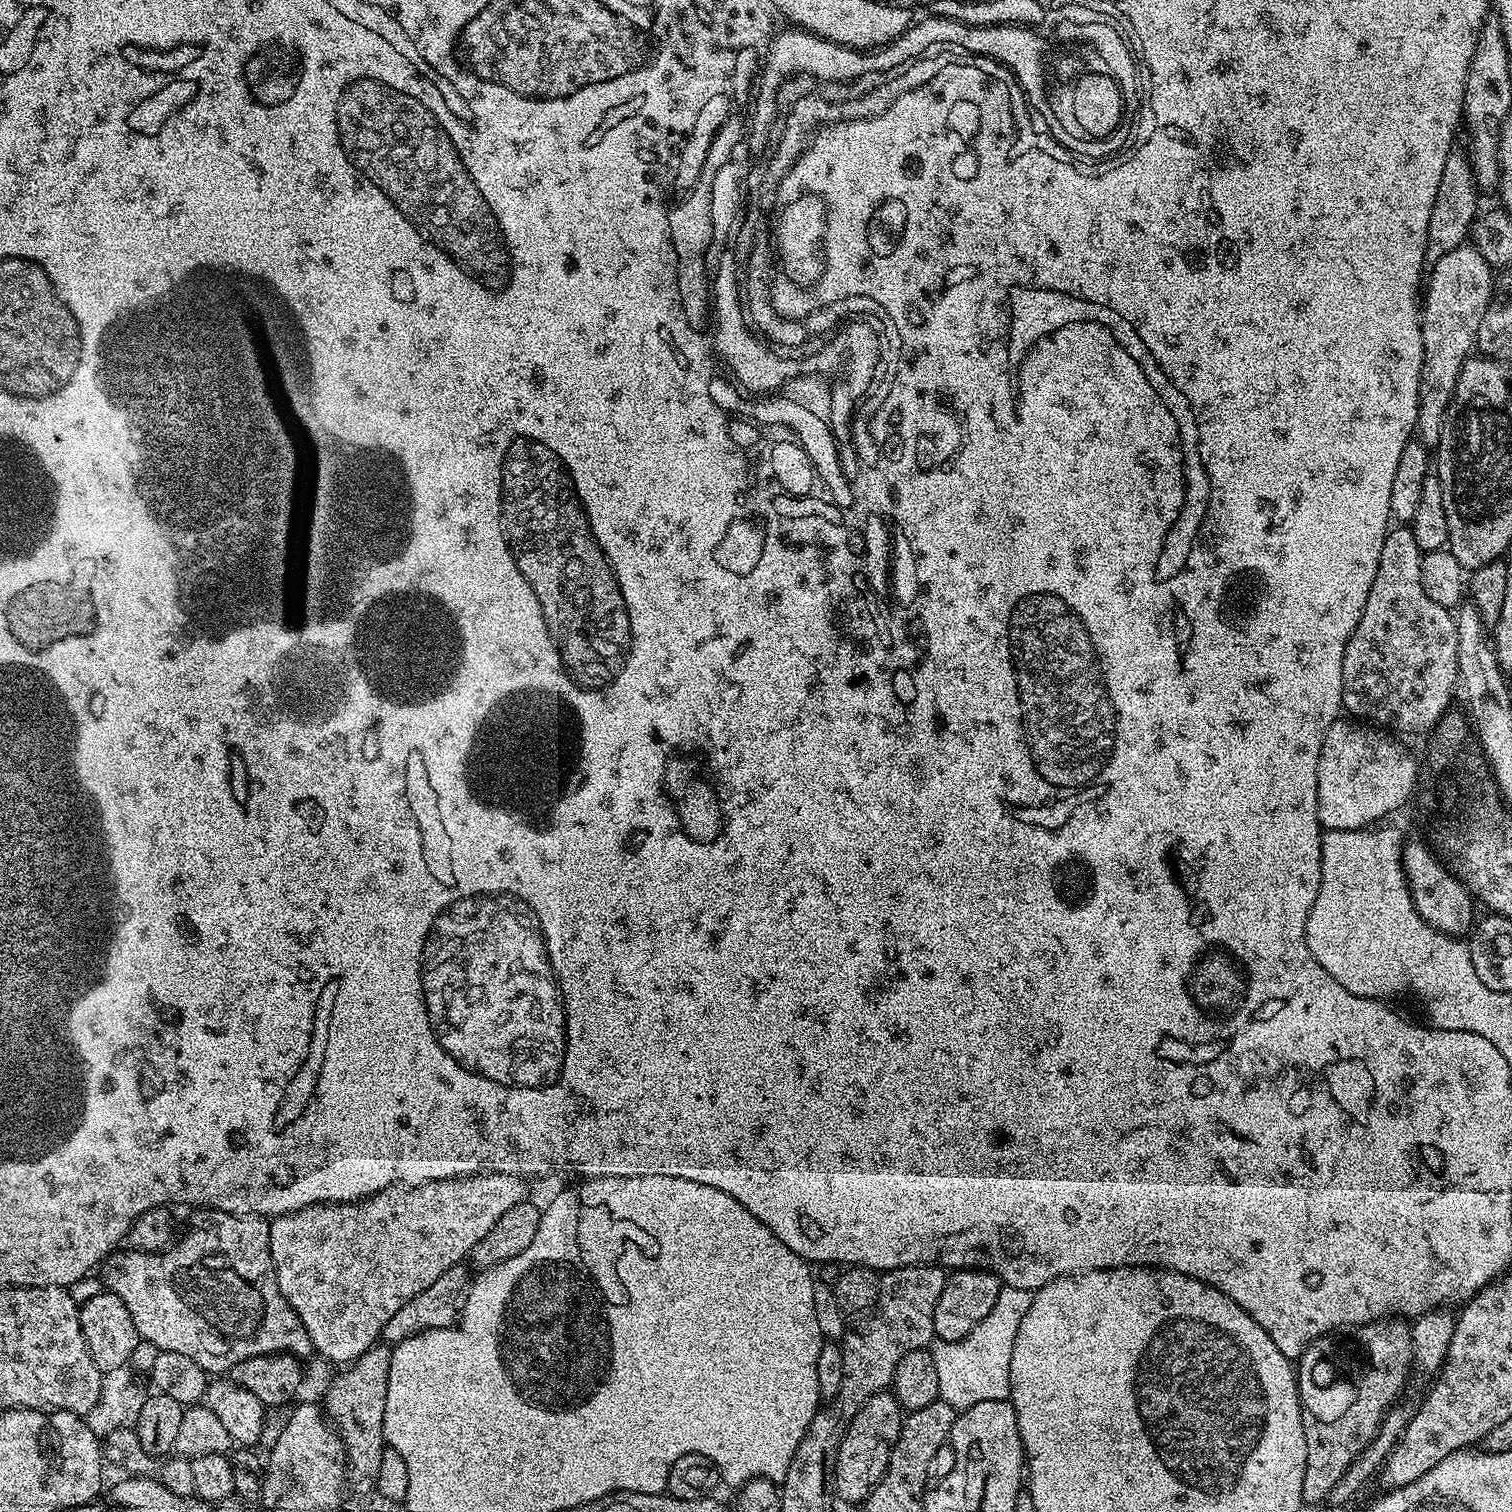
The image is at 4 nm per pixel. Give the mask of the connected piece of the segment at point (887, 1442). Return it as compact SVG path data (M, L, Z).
M885 1390L871 1396L860 1407L858 1414L850 1422L846 1430L846 1438L842 1438L842 1446L836 1459L835 1495L840 1496L848 1504L863 1505L868 1496L876 1488L888 1469L890 1454L894 1450L894 1442L898 1442L898 1434L904 1425L905 1409L900 1407L895 1395Z

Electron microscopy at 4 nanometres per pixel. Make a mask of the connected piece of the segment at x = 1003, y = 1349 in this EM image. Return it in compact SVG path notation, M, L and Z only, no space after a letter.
M1018 1286L1001 1287L994 1310L970 1330L961 1340L940 1340L931 1349L938 1369L940 1399L958 1410L978 1406L978 1402L1007 1400L1010 1397L1010 1354L1014 1354L1014 1338L1018 1338L1018 1326L1030 1310L1034 1292Z

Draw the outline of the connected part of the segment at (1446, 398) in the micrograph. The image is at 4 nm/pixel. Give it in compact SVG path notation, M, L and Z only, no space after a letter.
M1468 242L1459 244L1454 250L1450 250L1450 254L1431 265L1426 291L1422 296L1420 325L1424 361L1418 386L1418 418L1415 430L1415 435L1425 446L1435 446L1440 442L1440 432L1452 404L1452 395L1456 393L1460 371L1465 360L1469 359L1471 352L1468 351L1477 343L1480 325L1484 323L1490 310L1488 299L1492 296L1492 284L1494 288L1493 267Z

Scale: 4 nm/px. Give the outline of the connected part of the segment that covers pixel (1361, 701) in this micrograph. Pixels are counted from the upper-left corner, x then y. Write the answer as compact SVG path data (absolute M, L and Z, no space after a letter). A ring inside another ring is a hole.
M1396 527L1384 539L1382 554L1378 558L1378 574L1374 574L1374 586L1370 586L1362 618L1358 618L1358 626L1344 647L1342 702L1343 711L1349 717L1404 734L1400 732L1424 732L1431 724L1432 727L1439 725L1449 711L1448 702L1456 680L1458 684L1458 630L1455 615L1426 594L1422 553L1411 527Z

